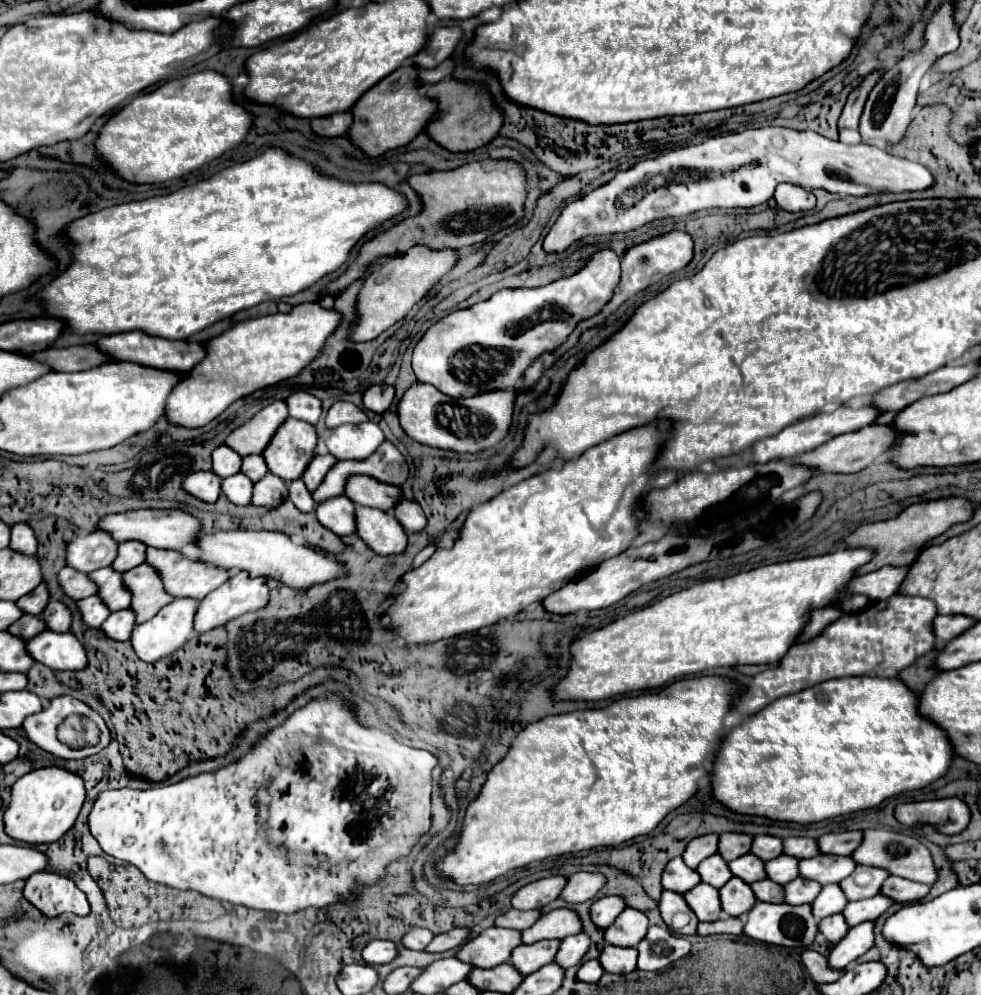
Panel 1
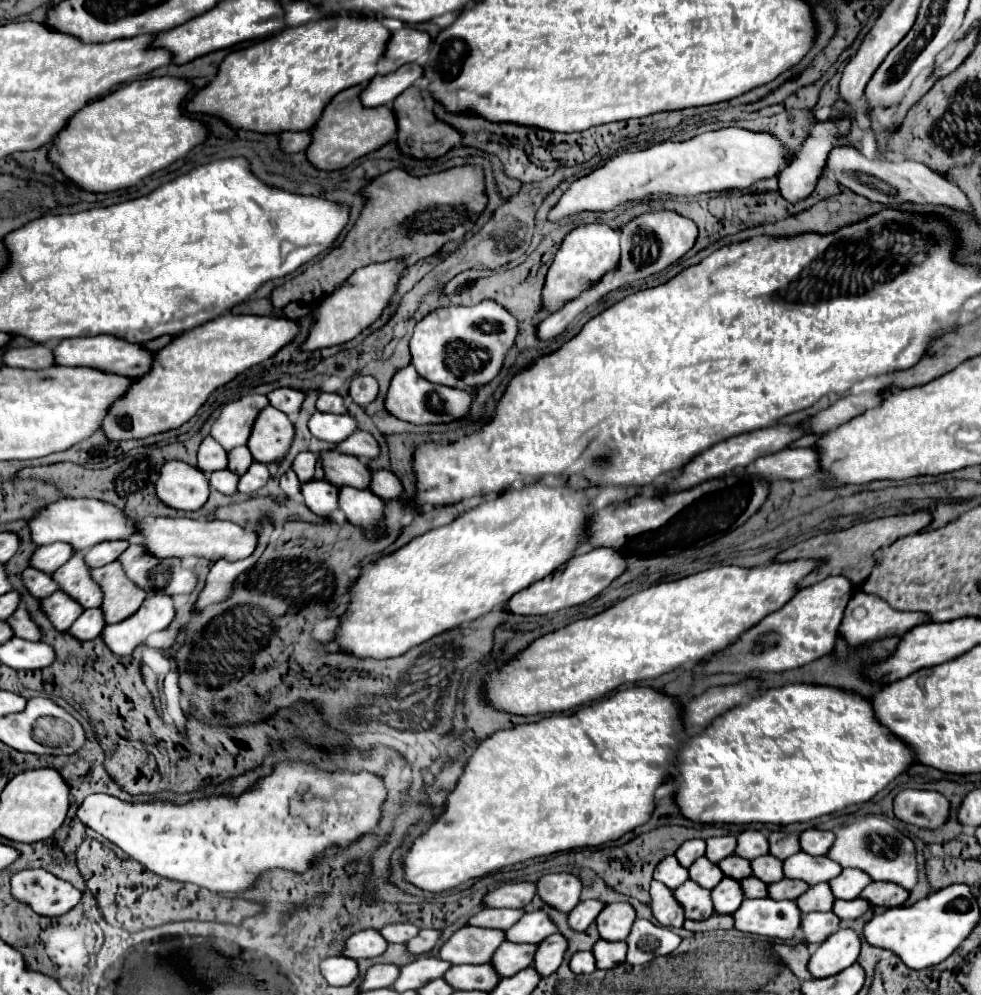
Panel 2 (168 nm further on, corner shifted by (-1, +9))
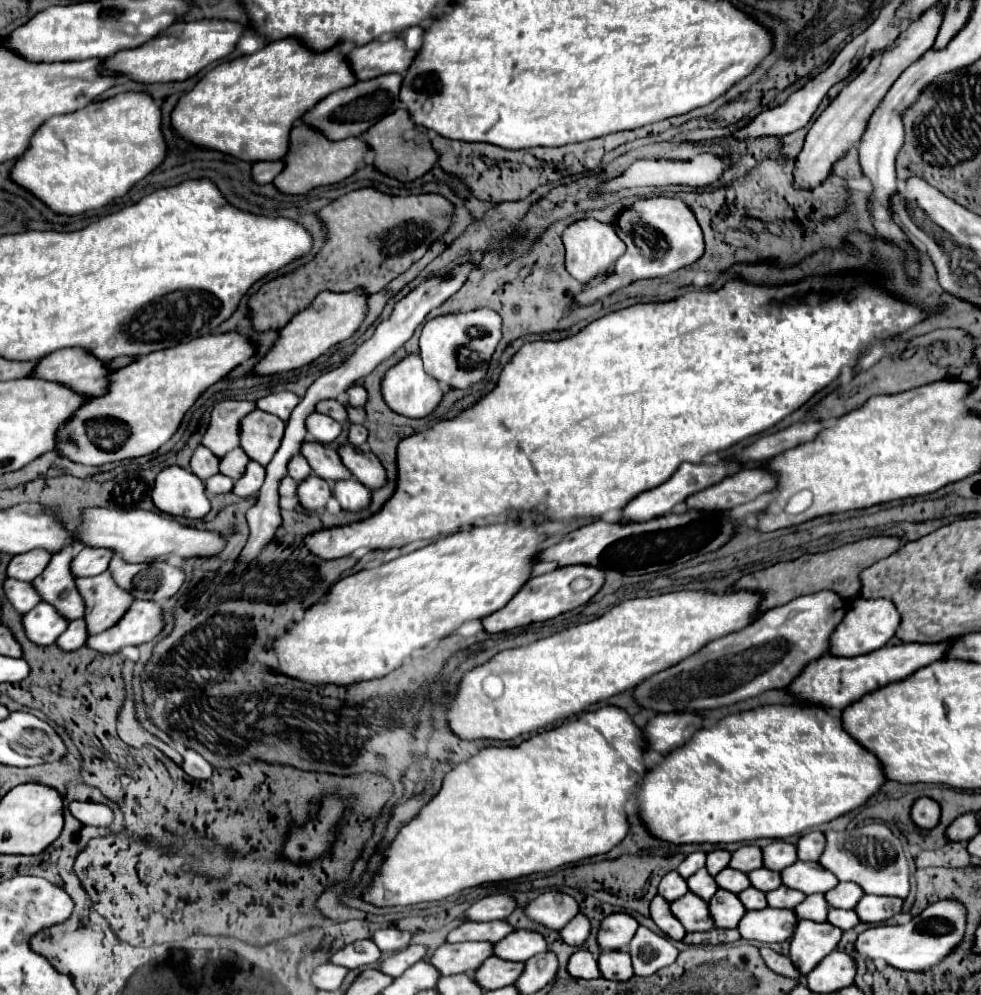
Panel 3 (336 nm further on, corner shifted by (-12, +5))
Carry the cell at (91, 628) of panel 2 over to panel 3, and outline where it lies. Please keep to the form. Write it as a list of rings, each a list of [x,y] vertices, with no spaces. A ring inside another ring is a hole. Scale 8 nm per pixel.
[[[75,620],[75,622],[69,622],[67,630],[55,640],[55,644],[61,650],[77,650],[85,646],[85,640],[87,640],[87,630],[83,626],[83,620]]]

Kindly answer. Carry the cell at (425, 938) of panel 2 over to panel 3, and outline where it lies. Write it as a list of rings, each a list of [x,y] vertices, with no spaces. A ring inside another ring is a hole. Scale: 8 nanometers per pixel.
[[[407,946],[407,950],[395,952],[393,956],[385,958],[379,966],[379,972],[397,978],[399,974],[403,974],[403,970],[407,970],[409,966],[413,966],[415,962],[425,958],[425,948],[423,946]]]

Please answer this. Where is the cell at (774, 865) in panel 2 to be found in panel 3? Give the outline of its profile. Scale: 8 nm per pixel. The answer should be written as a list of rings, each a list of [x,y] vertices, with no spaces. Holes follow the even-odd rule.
[[[759,868],[759,870],[753,870],[751,874],[747,874],[749,880],[751,880],[751,886],[755,886],[757,890],[763,890],[763,892],[771,892],[775,888],[781,886],[781,878],[779,878],[779,872],[773,872],[773,870],[765,870],[765,868]]]

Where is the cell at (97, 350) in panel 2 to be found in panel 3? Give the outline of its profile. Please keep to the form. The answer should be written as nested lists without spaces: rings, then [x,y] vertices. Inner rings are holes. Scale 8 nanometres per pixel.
[[[55,350],[35,364],[31,378],[57,382],[79,396],[91,398],[103,394],[101,390],[107,386],[107,374],[105,362],[95,362],[95,358],[83,354],[83,350]]]

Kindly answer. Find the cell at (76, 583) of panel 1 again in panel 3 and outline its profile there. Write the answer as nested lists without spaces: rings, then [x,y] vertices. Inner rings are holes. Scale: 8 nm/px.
[[[9,578],[3,582],[3,592],[5,592],[5,598],[19,614],[25,614],[27,610],[39,604],[39,598],[35,598],[35,590],[31,590],[29,582],[19,582]]]

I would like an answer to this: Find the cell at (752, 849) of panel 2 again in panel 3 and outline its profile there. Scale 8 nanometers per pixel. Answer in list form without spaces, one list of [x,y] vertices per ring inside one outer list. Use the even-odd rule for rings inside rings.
[[[741,846],[739,850],[735,850],[731,854],[729,868],[749,874],[751,870],[757,870],[761,866],[763,866],[763,858],[761,858],[761,848],[757,848],[757,846]]]

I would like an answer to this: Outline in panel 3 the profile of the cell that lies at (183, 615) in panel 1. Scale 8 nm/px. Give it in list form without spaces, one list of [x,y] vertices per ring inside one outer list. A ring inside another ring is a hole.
[[[135,600],[121,620],[105,632],[91,634],[85,642],[91,650],[113,654],[125,646],[139,646],[153,640],[163,630],[163,614],[159,604],[147,600]]]

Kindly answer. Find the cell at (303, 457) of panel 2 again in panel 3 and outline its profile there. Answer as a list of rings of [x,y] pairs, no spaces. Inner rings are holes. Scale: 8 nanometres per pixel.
[[[295,454],[291,458],[291,462],[287,464],[287,476],[291,476],[293,480],[301,482],[303,478],[307,478],[311,474],[311,468],[307,466],[307,460],[301,454]]]

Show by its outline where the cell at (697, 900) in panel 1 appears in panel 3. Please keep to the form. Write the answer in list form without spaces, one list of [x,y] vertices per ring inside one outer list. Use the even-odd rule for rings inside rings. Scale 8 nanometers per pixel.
[[[691,892],[677,902],[671,902],[671,914],[683,924],[687,932],[707,932],[715,928],[707,910],[707,902]]]

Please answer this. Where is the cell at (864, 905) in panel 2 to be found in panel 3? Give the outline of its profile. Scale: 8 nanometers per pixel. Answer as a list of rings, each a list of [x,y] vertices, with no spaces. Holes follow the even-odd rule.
[[[831,908],[829,914],[827,914],[827,922],[841,928],[841,930],[851,930],[859,924],[859,918],[853,910],[835,910],[835,908]]]

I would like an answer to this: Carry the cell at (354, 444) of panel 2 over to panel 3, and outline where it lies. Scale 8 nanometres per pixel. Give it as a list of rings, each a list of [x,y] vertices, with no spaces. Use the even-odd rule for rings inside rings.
[[[351,424],[349,426],[349,444],[353,446],[363,446],[367,440],[367,430],[361,424]]]

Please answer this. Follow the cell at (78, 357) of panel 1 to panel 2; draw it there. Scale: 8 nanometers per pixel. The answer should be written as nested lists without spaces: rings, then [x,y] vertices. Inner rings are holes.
[[[36,344],[30,348],[8,348],[4,354],[4,364],[16,368],[50,368],[56,366],[56,360],[48,346]]]

